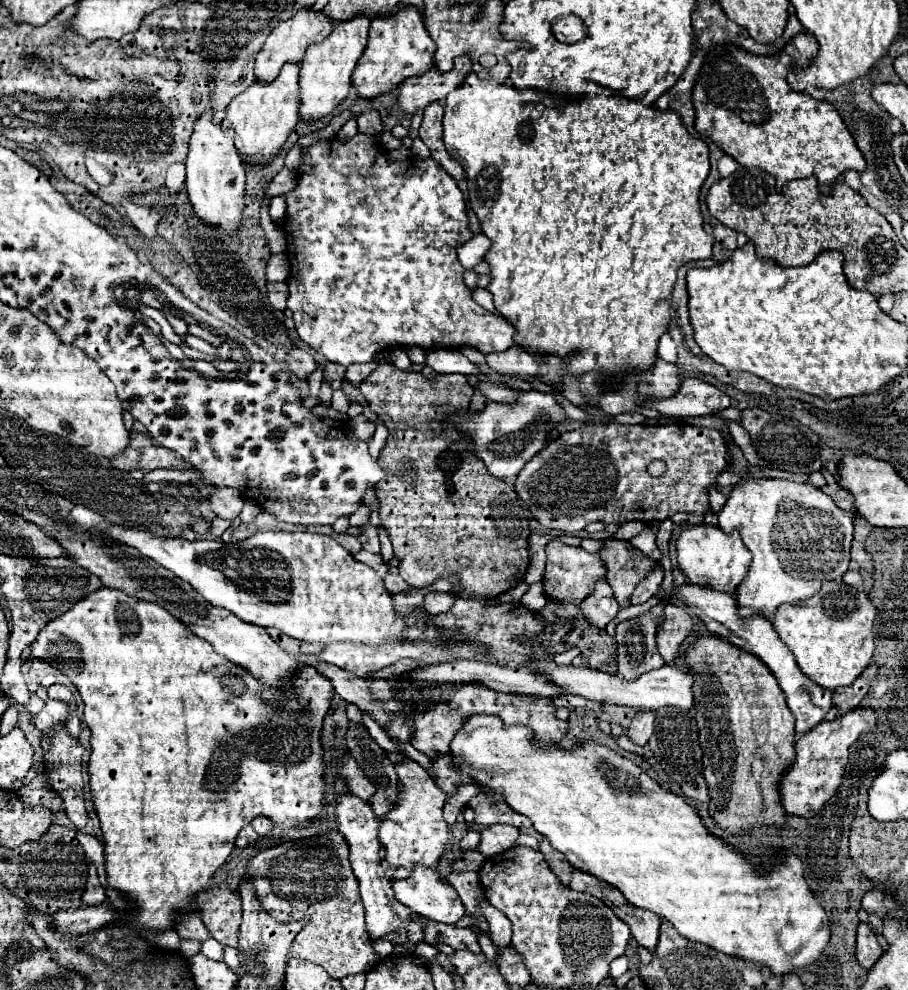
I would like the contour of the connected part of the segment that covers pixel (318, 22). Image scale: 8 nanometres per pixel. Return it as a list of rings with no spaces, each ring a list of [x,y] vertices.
[[[300,9],[292,19],[282,21],[266,39],[262,51],[256,55],[256,81],[258,83],[272,83],[282,65],[286,63],[300,63],[306,49],[312,43],[322,43],[332,33],[332,21],[324,13],[314,13],[312,9]]]

